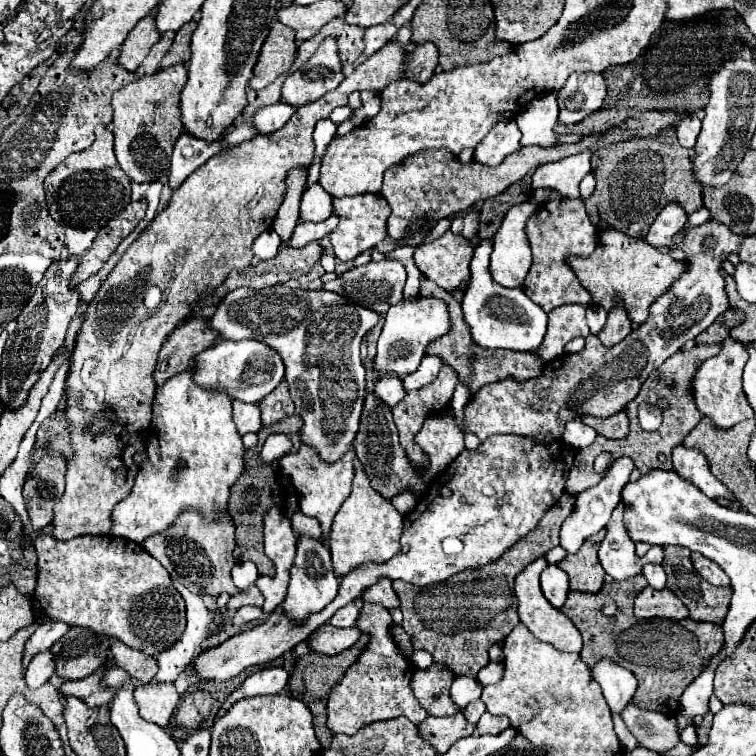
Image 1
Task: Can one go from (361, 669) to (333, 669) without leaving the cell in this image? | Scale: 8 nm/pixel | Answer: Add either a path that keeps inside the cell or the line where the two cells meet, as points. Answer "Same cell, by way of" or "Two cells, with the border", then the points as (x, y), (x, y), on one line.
Two cells, with the border (334, 734), (326, 724), (329, 691), (343, 678), (345, 671), (355, 663), (361, 651), (369, 643), (368, 635), (362, 634)

